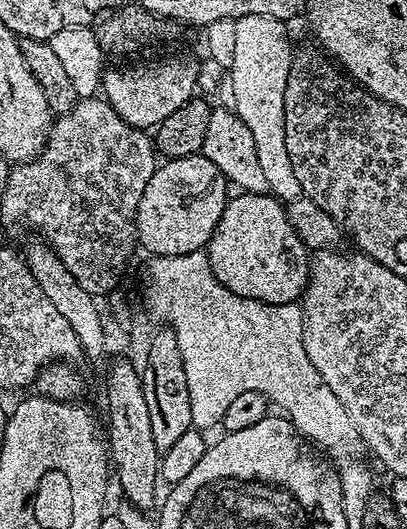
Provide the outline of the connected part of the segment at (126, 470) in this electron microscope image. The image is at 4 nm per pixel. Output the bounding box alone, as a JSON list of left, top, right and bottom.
[106,362,161,511]

